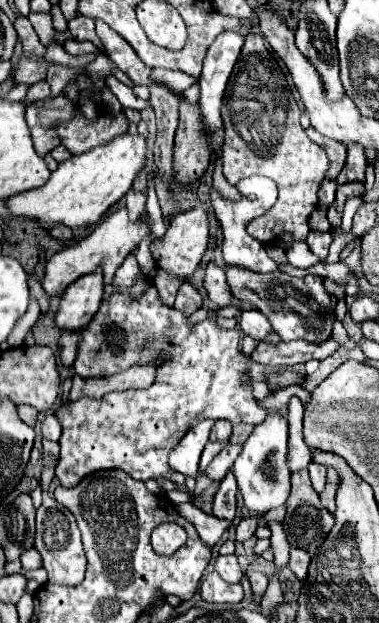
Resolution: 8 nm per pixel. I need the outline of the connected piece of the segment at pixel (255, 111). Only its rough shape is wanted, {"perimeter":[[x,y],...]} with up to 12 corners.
{"perimeter":[[260,33],[224,93],[222,169],[280,191],[248,225],[304,241],[330,159]]}

